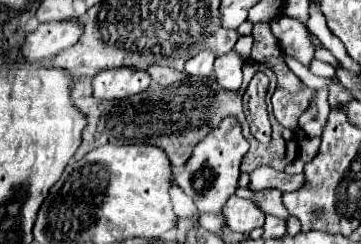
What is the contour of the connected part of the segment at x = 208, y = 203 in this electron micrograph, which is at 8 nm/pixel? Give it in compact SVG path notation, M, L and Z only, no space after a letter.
M234 116L224 118L218 124L218 128L210 130L210 134L206 134L206 138L202 138L202 142L198 142L198 146L194 148L192 156L182 166L182 172L176 176L174 182L194 200L194 204L200 212L218 214L222 210L222 206L226 204L226 200L238 188L240 162L248 150L250 150L250 144L246 142L246 138L242 134L240 122Z

